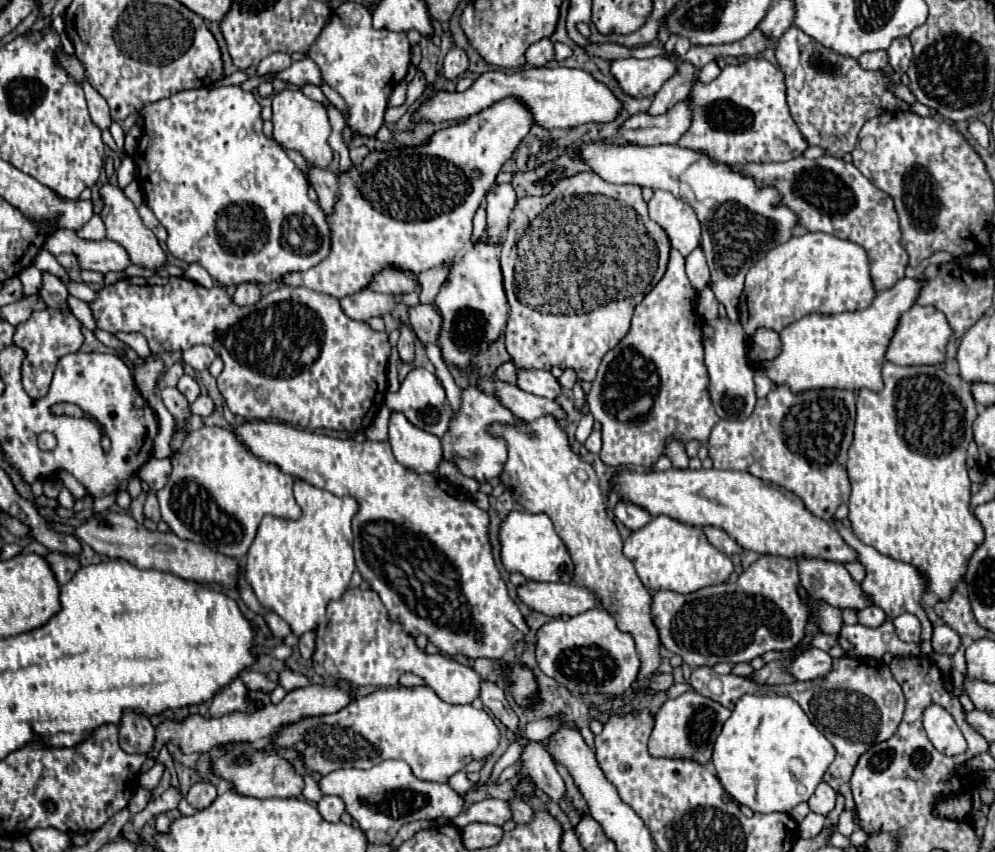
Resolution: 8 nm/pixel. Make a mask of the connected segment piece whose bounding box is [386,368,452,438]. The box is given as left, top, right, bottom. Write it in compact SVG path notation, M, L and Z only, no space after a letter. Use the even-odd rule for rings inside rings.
M414 368L406 380L400 384L400 390L394 392L394 394L386 394L386 406L390 410L396 410L396 412L402 412L416 428L424 430L424 432L430 432L438 438L442 438L450 426L450 418L452 418L452 410L450 410L450 404L446 400L446 394L444 394L444 388L438 384L436 376L424 368Z

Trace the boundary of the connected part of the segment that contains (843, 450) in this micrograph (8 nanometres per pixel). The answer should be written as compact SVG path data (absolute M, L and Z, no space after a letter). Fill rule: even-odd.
M778 386L774 388L766 398L758 400L756 402L756 408L754 412L750 414L750 418L744 418L744 420L738 420L736 424L732 424L732 420L720 420L714 428L712 428L712 434L710 434L710 440L708 440L708 452L710 452L710 458L714 462L714 468L720 468L720 470L740 470L740 472L750 472L752 476L760 478L760 480L768 480L776 486L782 486L786 488L788 492L796 494L808 512L812 512L816 518L822 518L826 522L830 522L834 518L834 512L838 510L840 504L848 502L848 496L850 496L850 482L848 482L848 474L846 474L846 458L848 458L848 450L850 450L850 442L852 442L852 436L854 436L854 418L856 418L856 394L850 392L850 390L834 390L834 388L826 388L826 390L808 390L808 392L802 392L802 394L792 394L790 388L786 386Z

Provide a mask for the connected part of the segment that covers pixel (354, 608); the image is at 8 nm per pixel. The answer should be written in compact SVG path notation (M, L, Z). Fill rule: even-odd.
M360 588L346 590L340 600L332 600L328 604L326 624L320 624L316 630L316 652L314 654L316 654L316 658L312 656L312 660L316 660L316 672L320 676L324 676L326 680L342 678L342 680L348 680L350 684L356 684L356 686L366 686L366 684L370 684L370 686L396 686L400 674L412 672L412 674L424 678L424 682L448 704L472 704L480 696L478 686L482 684L482 678L472 668L462 666L444 654L428 656L422 650L418 650L414 644L414 638L404 634L402 626L398 622L388 620L386 608L382 606L378 594L372 590L360 590ZM330 660L332 660L334 668L328 670L326 664Z

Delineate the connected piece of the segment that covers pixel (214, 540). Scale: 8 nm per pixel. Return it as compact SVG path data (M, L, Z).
M190 415L185 430L186 442L172 456L170 480L156 494L162 520L178 538L206 544L226 556L242 558L266 514L290 520L300 518L302 510L294 500L294 478L290 474L254 458L234 432L220 426L205 426L198 415Z

